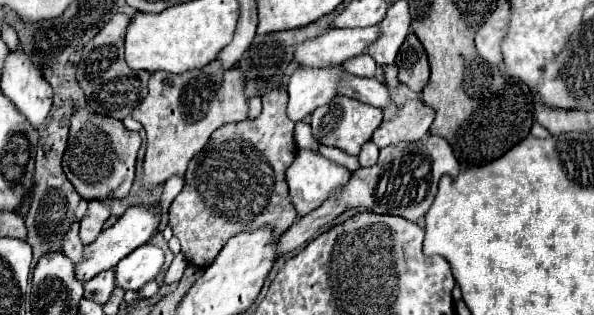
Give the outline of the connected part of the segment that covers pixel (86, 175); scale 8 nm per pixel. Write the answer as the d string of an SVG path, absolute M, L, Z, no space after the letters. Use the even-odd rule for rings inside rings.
M79 110L71 118L63 170L83 200L121 200L127 196L135 180L135 158L139 146L139 132L127 130L121 120L107 118L89 110Z

